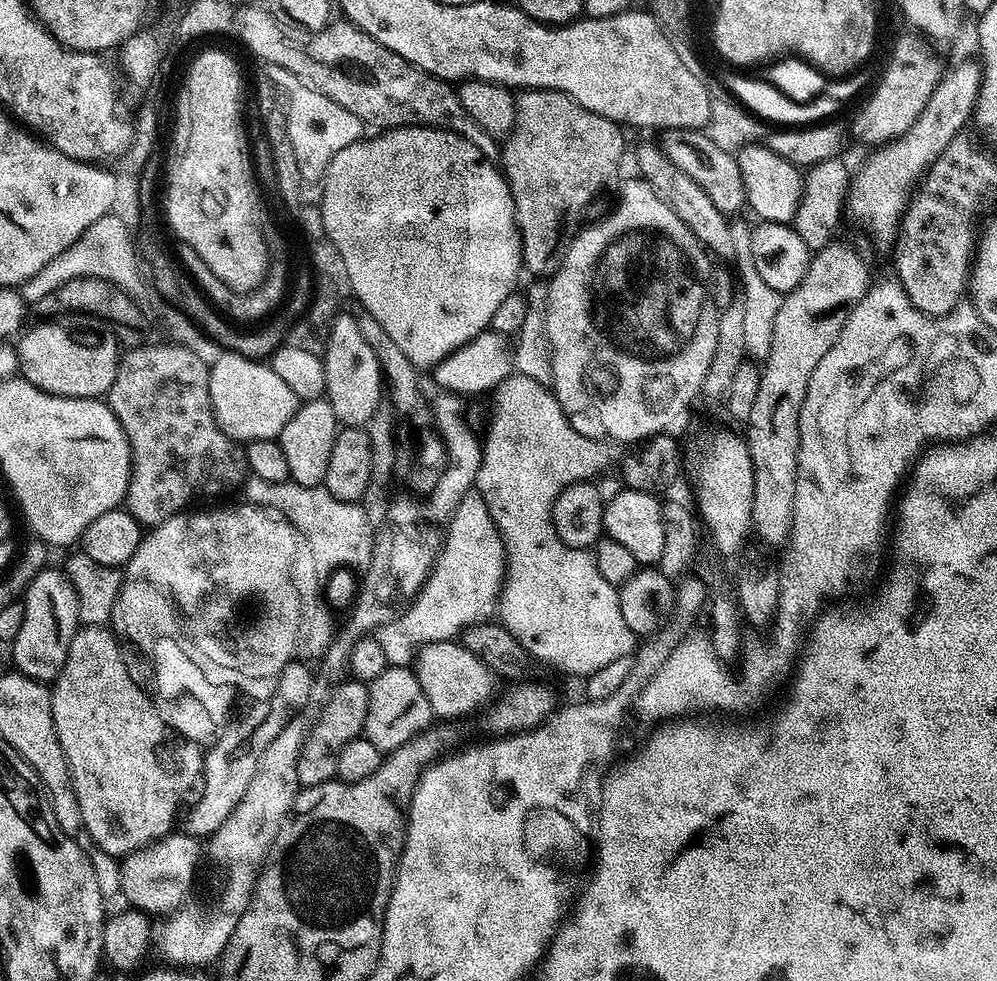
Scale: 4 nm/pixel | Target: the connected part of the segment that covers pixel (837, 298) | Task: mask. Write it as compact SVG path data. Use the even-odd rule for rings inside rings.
M833 242L828 244L825 248L819 249L809 259L808 269L802 278L802 282L798 282L798 286L794 286L794 290L790 290L783 297L781 306L778 309L778 314L773 318L772 326L772 341L769 344L768 355L763 357L762 360L762 375L761 384L758 386L758 394L755 395L754 406L751 407L750 416L746 421L746 439L748 442L748 449L750 450L750 458L754 466L754 506L752 507L752 527L755 535L760 535L762 539L768 544L783 545L788 537L792 534L792 511L794 510L794 494L796 493L796 479L798 478L798 450L800 449L800 411L804 405L806 398L806 390L810 378L817 372L823 365L826 354L830 354L830 350L840 341L842 334L842 326L844 325L844 316L851 309L853 304L857 304L860 299L867 294L870 287L870 279L868 280L868 268L864 265L864 260L852 248L847 248L844 244Z

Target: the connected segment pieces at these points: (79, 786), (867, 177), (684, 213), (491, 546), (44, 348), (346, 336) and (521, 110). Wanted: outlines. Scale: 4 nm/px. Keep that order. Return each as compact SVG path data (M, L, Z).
M86 624L76 629L74 638L70 642L70 650L66 654L66 662L62 670L56 676L51 685L52 717L54 718L54 730L58 734L58 742L62 746L62 754L66 754L66 762L70 766L74 794L78 798L78 810L82 814L84 823L83 831L105 852L108 856L122 858L134 849L151 844L153 840L169 835L173 831L172 819L176 816L176 807L180 804L184 792L198 794L204 788L204 752L201 745L194 740L187 740L185 736L177 736L162 722L162 718L156 713L156 705L152 703L149 693L143 692L136 685L134 677L128 673L128 664L120 653L120 644L117 633L111 627L103 624Z
M975 59L964 60L941 75L934 94L926 102L922 114L902 136L881 144L876 152L860 169L855 169L850 180L846 212L856 219L856 224L876 244L895 245L900 235L900 222L908 201L912 199L913 189L924 179L928 167L950 146L952 140L961 135L964 123L973 119L976 111L976 98L980 89L981 65Z
M655 143L654 145L646 144L639 150L638 168L640 170L639 175L647 181L651 188L654 189L655 193L658 194L658 196L662 198L672 210L674 210L675 214L678 215L679 220L687 226L688 230L698 238L700 244L703 245L713 257L718 256L722 259L719 261L722 262L732 262L734 260L734 240L732 239L730 228L731 223L729 222L727 215L716 208L712 199L708 197L708 194L706 194L706 192L704 192L692 178L689 178L688 175L684 174L682 170L679 170L672 164L672 162L670 162L669 158L664 154L664 151L662 151L659 145L656 145Z
M470 491L458 502L447 521L448 537L444 540L444 549L428 576L424 585L419 585L414 599L408 609L400 613L398 619L391 624L384 624L375 629L374 635L378 646L382 646L382 654L386 654L389 665L408 666L413 663L417 648L429 644L431 640L450 640L459 637L464 629L472 624L483 624L488 616L497 611L500 585L504 580L504 543L500 531L490 518L490 510L486 510L486 502L478 491Z
M40 322L37 328L29 327L19 337L20 344L15 345L16 355L19 356L19 375L34 386L38 386L38 390L55 396L73 396L87 400L107 397L116 377L118 351L116 352L115 346L117 345L83 344L56 324L59 323Z
M355 315L337 316L323 357L326 366L324 396L330 406L334 406L337 425L364 428L382 405L382 373L378 358L374 358L374 350L370 350L366 338L362 338L362 330L358 330Z
M534 88L521 91L519 95L516 96L514 126L510 130L510 134L505 136L502 141L502 158L504 154L502 171L512 191L512 201L514 202L514 210L516 211L516 225L520 228L520 254L523 267L527 269L527 271L529 268L534 275L548 278L562 266L564 253L567 252L573 236L576 235L578 229L581 227L582 221L580 221L580 219L583 218L584 211L588 208L588 203L590 203L607 184L614 183L613 185L615 185L617 183L616 175L620 172L620 159L624 156L624 136L620 132L623 132L621 125L616 124L602 114L594 114L590 110L586 110L577 100L572 100L561 92L552 92L548 88Z

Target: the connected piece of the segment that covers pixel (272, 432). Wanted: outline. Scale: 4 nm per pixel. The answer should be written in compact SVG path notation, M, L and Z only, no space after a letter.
M221 351L219 355L208 369L210 402L218 426L237 442L277 439L282 426L296 413L298 401L294 390L267 363L247 360L237 352Z

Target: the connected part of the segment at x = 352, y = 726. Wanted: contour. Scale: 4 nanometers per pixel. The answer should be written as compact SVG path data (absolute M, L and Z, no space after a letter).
M355 678L345 679L329 691L327 702L319 709L320 716L318 712L312 721L312 728L304 737L304 745L300 747L296 769L301 786L309 788L336 776L338 752L346 742L357 739L363 733L367 705L368 684Z

